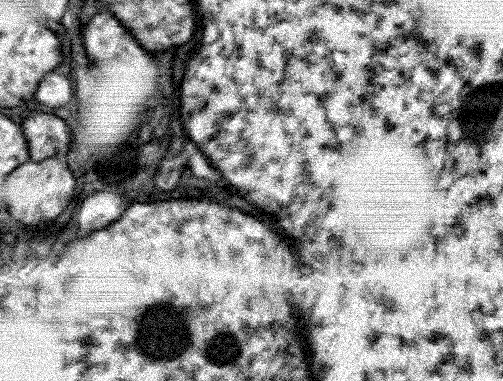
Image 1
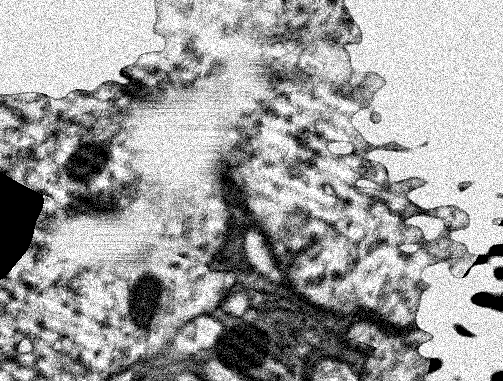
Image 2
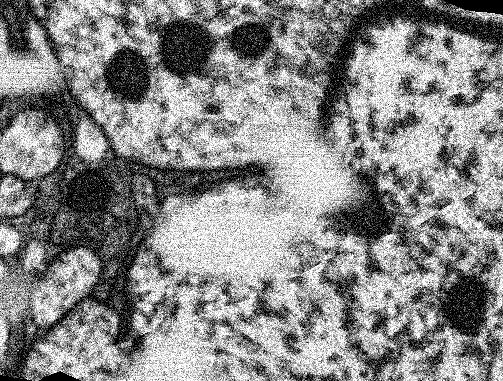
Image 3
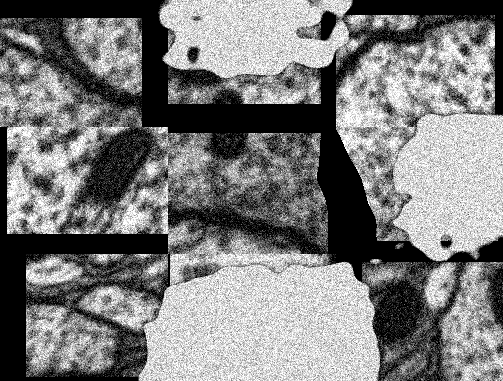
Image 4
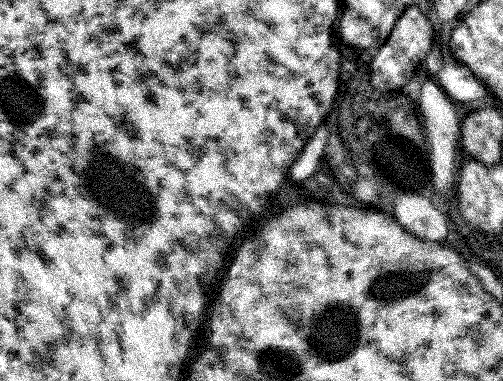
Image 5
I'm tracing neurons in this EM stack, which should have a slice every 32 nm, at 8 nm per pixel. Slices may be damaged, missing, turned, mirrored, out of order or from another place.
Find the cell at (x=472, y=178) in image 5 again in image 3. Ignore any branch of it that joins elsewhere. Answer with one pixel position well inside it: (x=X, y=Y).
(x=30, y=147)

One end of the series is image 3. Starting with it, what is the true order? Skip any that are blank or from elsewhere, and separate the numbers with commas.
3, 1, 4, 5, 2

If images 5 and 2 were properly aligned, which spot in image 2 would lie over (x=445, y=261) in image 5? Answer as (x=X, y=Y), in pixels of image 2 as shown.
(x=151, y=342)

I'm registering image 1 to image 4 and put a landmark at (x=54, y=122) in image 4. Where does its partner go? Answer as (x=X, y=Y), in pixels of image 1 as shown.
(x=307, y=179)

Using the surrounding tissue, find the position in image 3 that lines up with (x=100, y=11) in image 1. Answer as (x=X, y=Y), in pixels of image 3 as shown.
(x=39, y=330)

